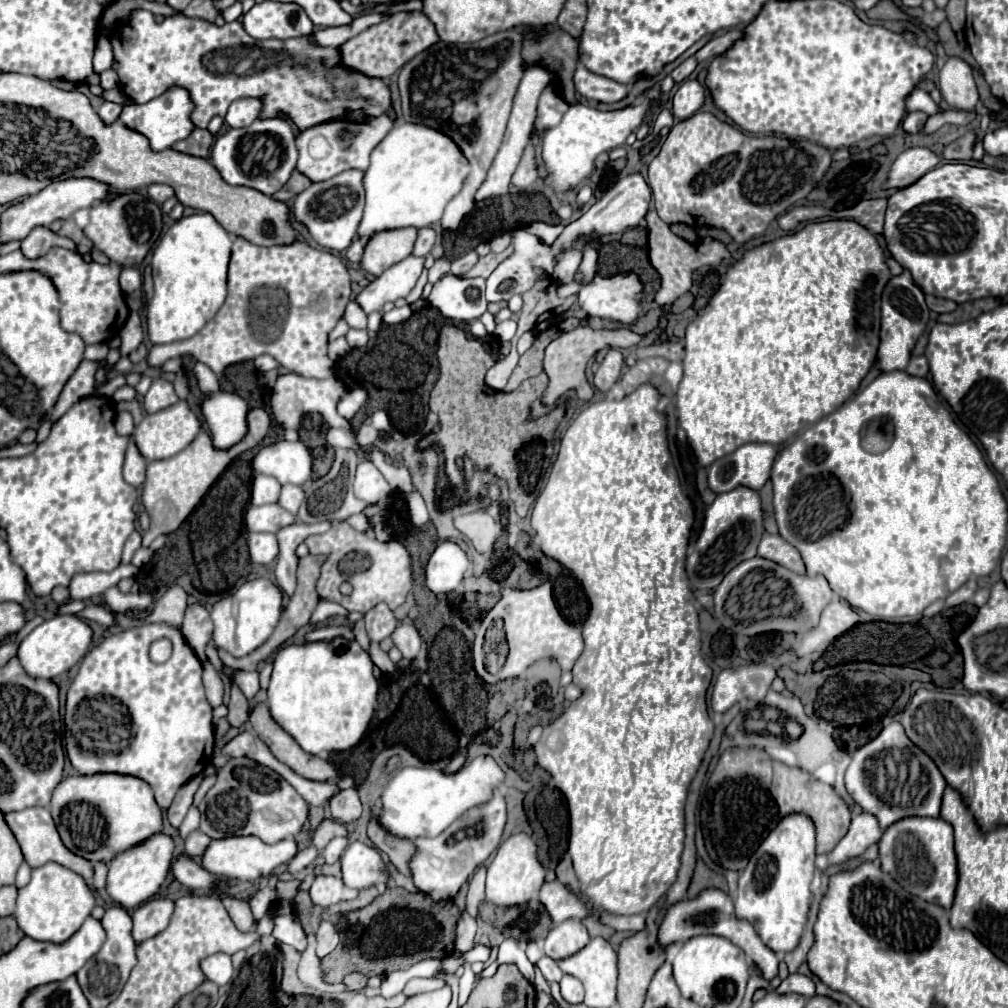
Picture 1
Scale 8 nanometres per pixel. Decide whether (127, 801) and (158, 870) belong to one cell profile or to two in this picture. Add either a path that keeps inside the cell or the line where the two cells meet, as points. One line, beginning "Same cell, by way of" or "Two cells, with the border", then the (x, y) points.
Two cells, with the border (121, 854), (126, 853), (126, 850), (134, 849), (134, 846), (142, 845), (142, 842), (149, 841), (151, 837), (154, 837), (154, 834), (162, 833)

